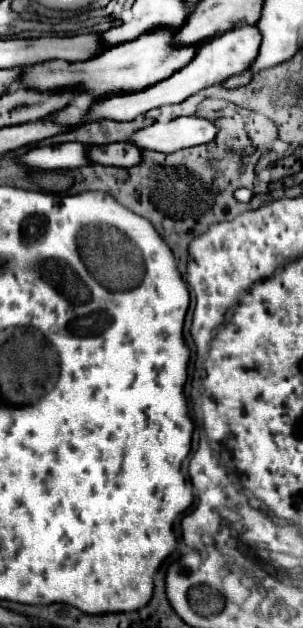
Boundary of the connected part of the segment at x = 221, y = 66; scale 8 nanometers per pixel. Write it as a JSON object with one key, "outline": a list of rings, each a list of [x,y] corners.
{"outline":[[[242,26],[242,28],[234,28],[234,30],[228,30],[220,36],[216,36],[212,42],[206,42],[200,52],[196,54],[196,58],[184,66],[182,70],[174,72],[170,78],[154,84],[154,86],[148,86],[140,92],[132,92],[132,94],[120,94],[120,96],[112,96],[112,98],[104,98],[104,100],[98,100],[96,106],[92,106],[90,110],[80,110],[76,106],[66,106],[64,110],[48,116],[48,118],[54,118],[66,126],[76,126],[76,124],[86,124],[86,122],[92,122],[92,120],[100,120],[100,118],[110,118],[110,120],[134,120],[136,116],[152,110],[152,108],[160,108],[164,104],[178,104],[178,102],[184,102],[188,96],[196,94],[198,90],[202,88],[208,88],[208,86],[214,86],[214,84],[220,84],[224,82],[226,78],[246,70],[254,58],[258,56],[258,48],[260,48],[260,32],[252,26]]]}

